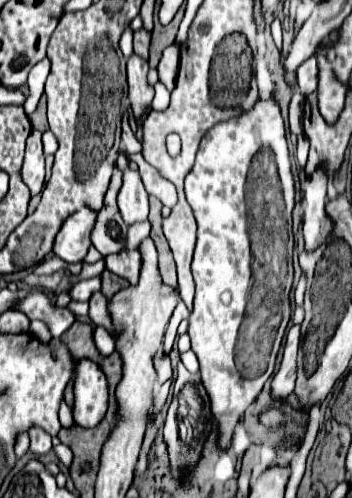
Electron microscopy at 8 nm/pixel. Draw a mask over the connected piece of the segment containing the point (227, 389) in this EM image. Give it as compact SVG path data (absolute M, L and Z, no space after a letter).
M273 99L257 101L257 105L249 113L243 113L241 117L233 117L227 123L219 123L213 129L209 129L201 141L195 167L185 177L185 195L187 195L187 201L195 213L197 225L199 225L195 257L191 263L191 271L197 289L195 289L193 313L189 317L189 337L191 337L191 349L195 351L199 365L201 365L201 381L211 397L211 411L213 411L215 419L219 421L219 433L221 433L219 447L221 449L225 449L231 443L231 435L233 435L233 429L235 429L239 417L245 413L245 409L251 405L251 401L259 395L259 391L263 389L263 383L271 375L271 373L265 373L261 379L245 379L245 377L241 377L241 373L235 367L237 331L243 321L243 311L245 311L249 289L251 289L251 249L249 249L249 233L247 233L245 181L247 181L247 171L249 171L251 159L265 145L271 147L275 153L279 179L283 183L283 193L285 193L285 205L287 205L287 209L293 209L295 181L293 181L293 173L291 173L285 125L283 125L283 119L279 113L279 105Z

